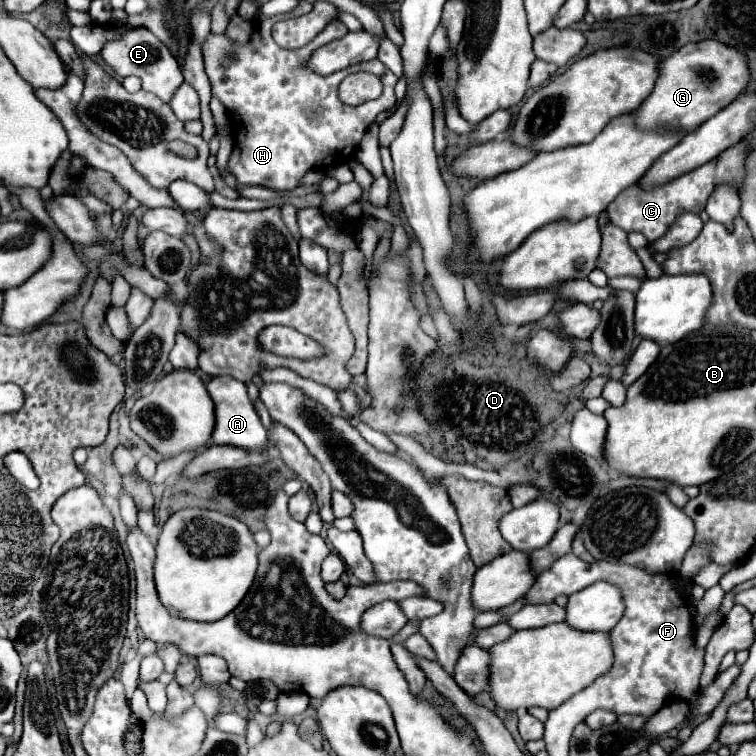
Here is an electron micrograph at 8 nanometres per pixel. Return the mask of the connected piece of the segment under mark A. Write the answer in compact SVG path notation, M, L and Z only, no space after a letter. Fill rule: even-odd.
M218 375L218 377L212 377L212 381L206 387L216 405L216 427L212 433L212 443L214 445L232 445L232 447L240 447L244 451L266 451L268 443L270 443L268 433L246 393L246 385L234 377Z

